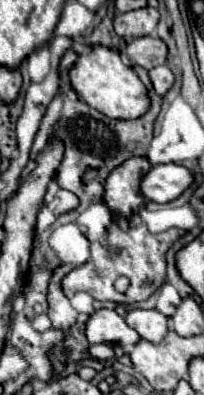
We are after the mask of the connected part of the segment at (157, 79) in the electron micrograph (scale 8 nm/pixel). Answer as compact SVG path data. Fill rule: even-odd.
M163 64L163 66L157 66L157 68L153 68L153 70L149 70L149 78L151 78L153 88L155 88L155 92L157 92L159 96L165 96L167 90L175 84L175 76L173 76L171 68L165 66L165 64Z

